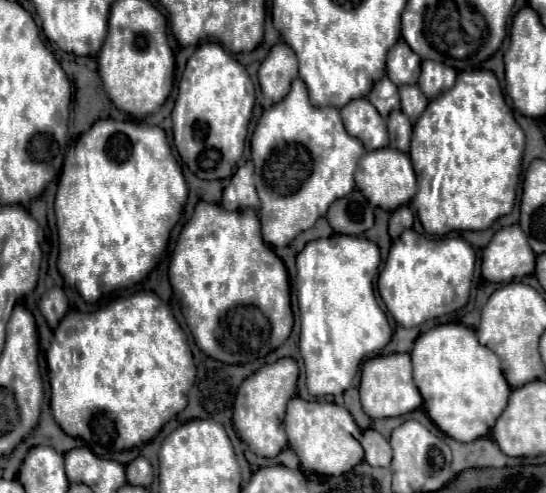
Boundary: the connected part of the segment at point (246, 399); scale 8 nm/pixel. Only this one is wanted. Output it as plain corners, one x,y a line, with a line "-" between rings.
281,358
273,364
263,366
255,374
251,374
237,390
235,406
233,406
233,426
237,436
255,452
257,456
277,456
287,446
287,436
283,430
285,406
295,394
297,388
299,366
293,358

